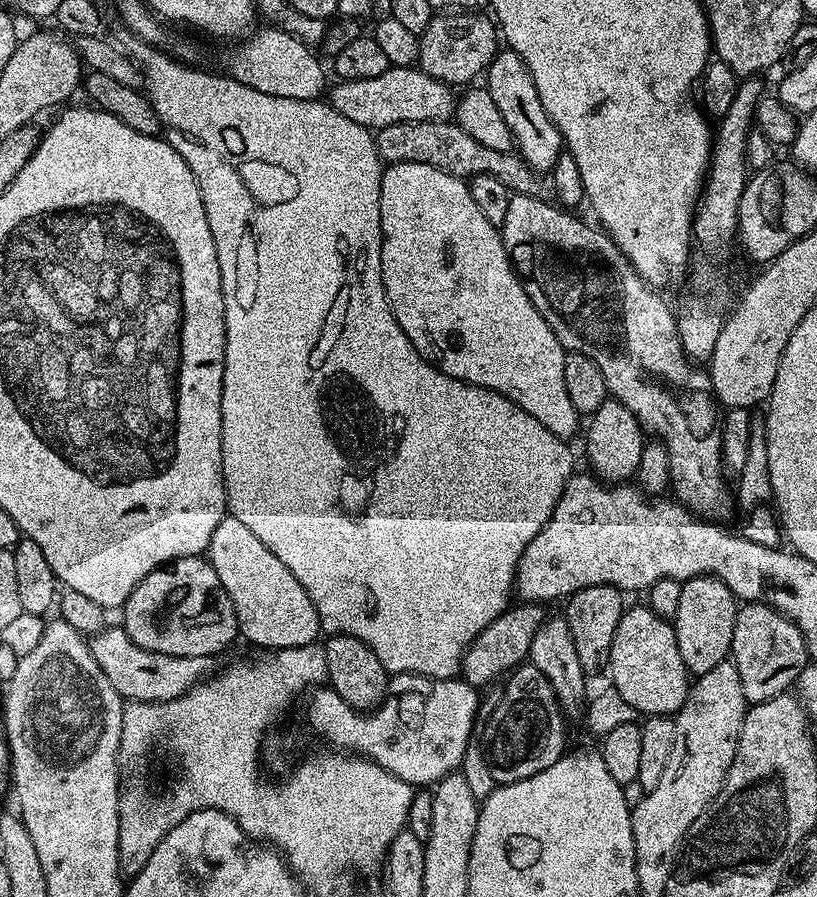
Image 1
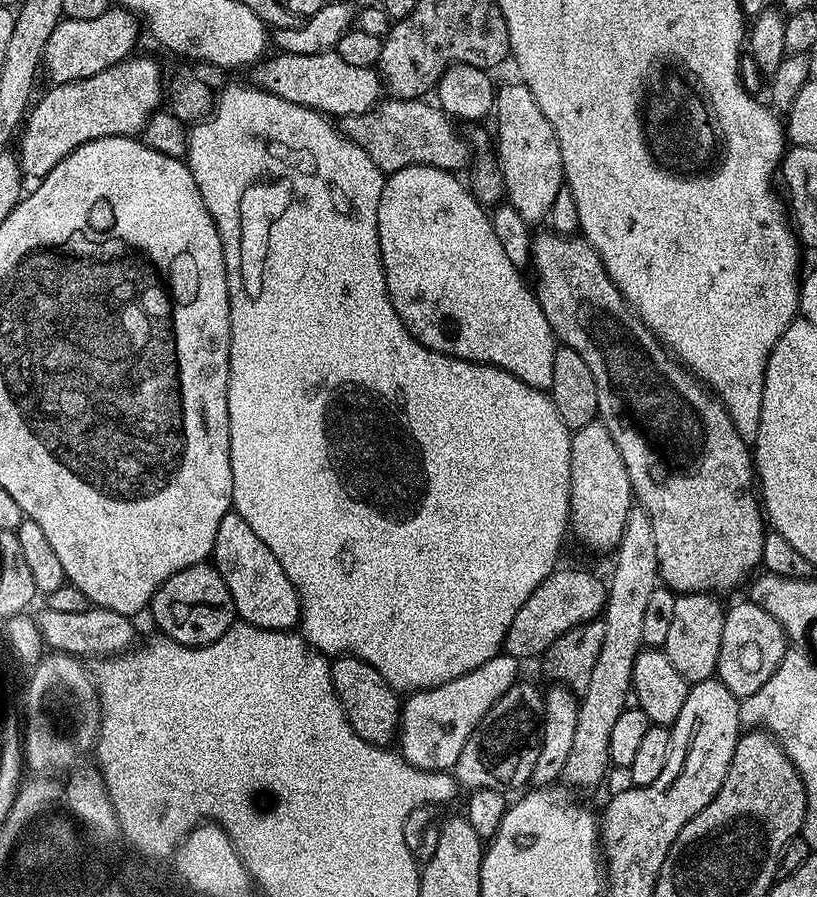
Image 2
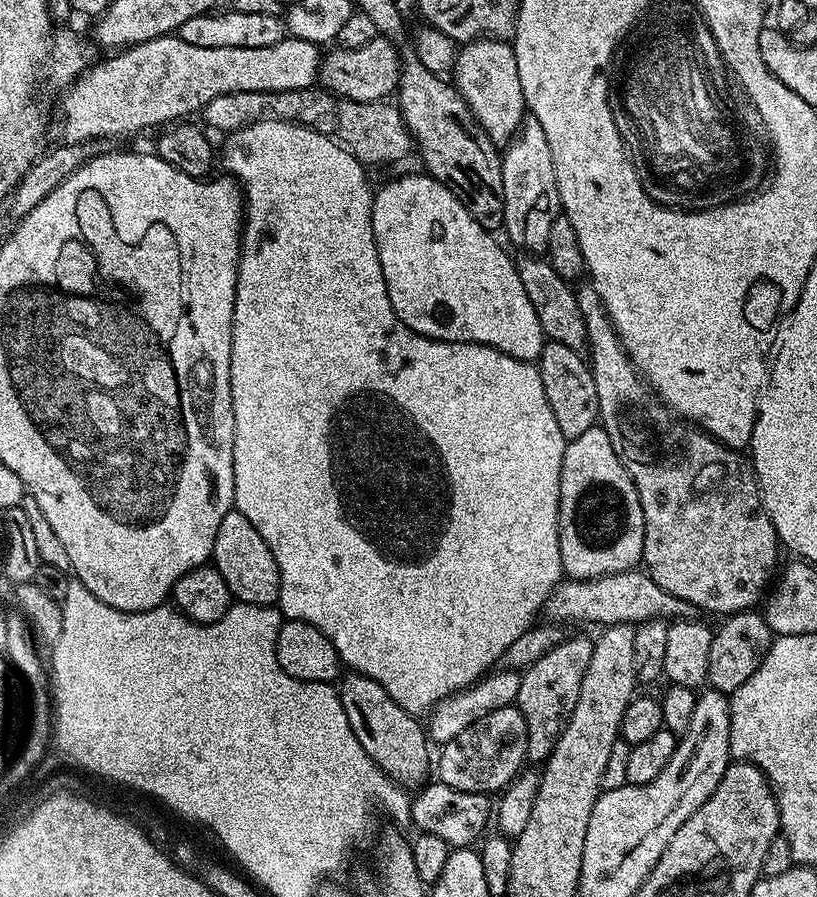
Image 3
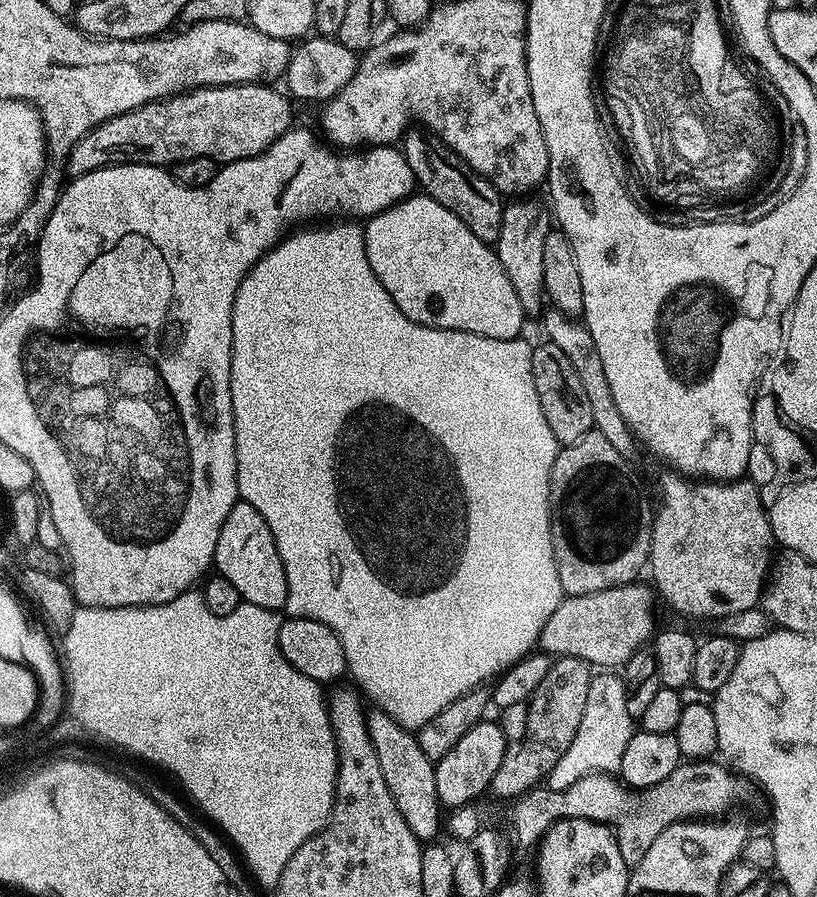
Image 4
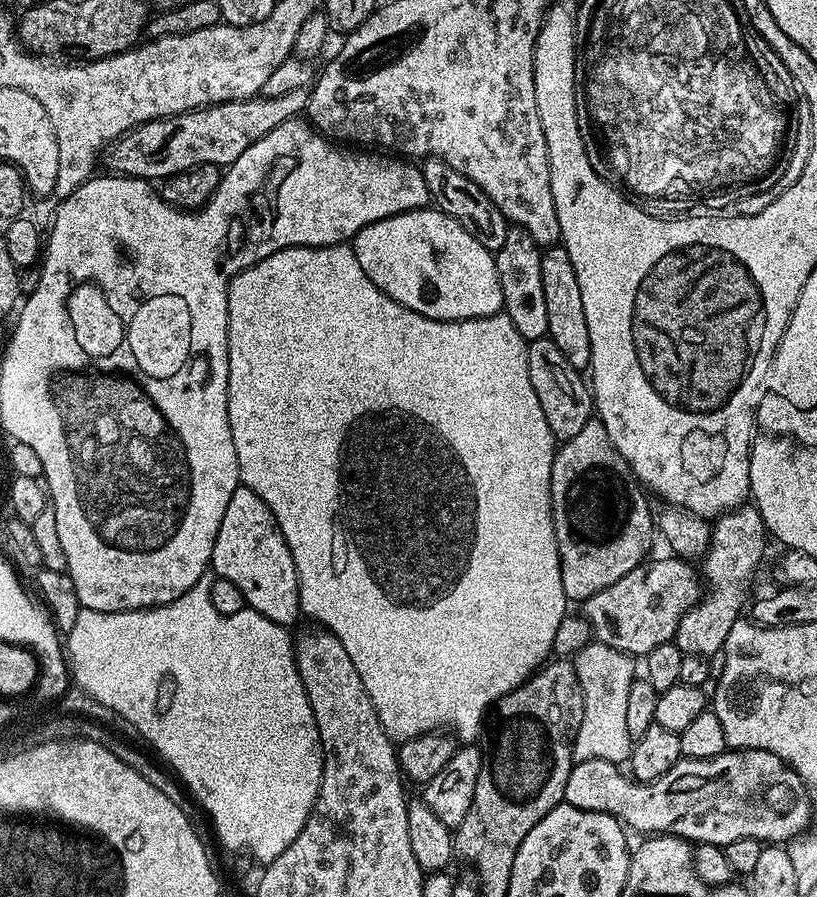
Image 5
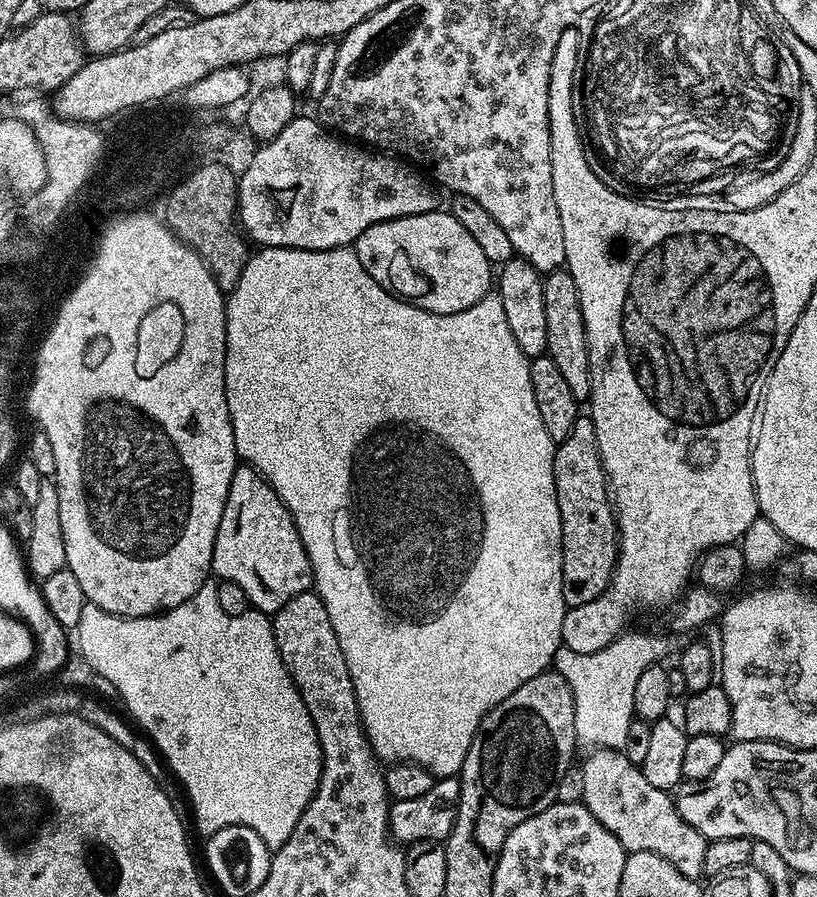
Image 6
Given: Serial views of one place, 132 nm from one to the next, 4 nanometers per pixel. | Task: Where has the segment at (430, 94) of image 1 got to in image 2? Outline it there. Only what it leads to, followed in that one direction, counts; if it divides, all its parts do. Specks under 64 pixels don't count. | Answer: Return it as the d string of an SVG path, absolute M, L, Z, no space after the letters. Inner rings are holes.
M335 50L318 54L280 52L275 55L269 55L255 65L255 87L278 94L278 98L286 98L286 102L298 102L298 106L313 108L329 118L366 114L366 110L375 108L385 95L386 89L376 68L349 66Z

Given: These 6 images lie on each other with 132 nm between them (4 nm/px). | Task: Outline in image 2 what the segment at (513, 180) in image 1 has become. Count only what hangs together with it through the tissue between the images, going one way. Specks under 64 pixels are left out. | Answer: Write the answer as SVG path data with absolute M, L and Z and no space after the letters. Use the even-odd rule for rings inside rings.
M385 99L366 114L341 116L340 133L370 154L370 162L391 174L406 166L434 166L443 172L459 173L470 164L470 144L456 133L457 125L435 103L427 99ZM456 127L456 128L455 128ZM461 168L461 170L459 169Z

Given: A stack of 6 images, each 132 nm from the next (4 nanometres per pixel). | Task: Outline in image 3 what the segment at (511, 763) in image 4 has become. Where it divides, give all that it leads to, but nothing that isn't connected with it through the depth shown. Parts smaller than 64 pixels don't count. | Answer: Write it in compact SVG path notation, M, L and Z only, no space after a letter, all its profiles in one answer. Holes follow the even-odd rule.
M571 636L543 654L542 658L526 668L520 677L515 707L519 708L526 718L528 760L532 762L548 759L556 739L564 733L568 715L572 713L574 706L578 706L578 690L582 674L586 674L586 666L590 666L593 641L584 636Z

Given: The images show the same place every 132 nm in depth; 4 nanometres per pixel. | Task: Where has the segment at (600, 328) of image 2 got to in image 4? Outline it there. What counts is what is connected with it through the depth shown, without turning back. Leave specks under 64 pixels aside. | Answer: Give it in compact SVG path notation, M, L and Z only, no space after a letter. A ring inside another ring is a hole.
M664 470L664 473L660 476L660 505L657 503L654 508L654 515L652 518L652 541L650 542L650 554L648 555L647 567L652 568L652 580L651 583L654 585L655 591L661 596L664 595L664 600L673 608L676 612L681 612L684 616L689 616L692 620L708 620L708 622L715 622L718 618L722 618L726 614L738 614L738 610L750 610L751 608L757 607L761 603L761 593L764 591L765 583L769 576L770 565L774 560L774 537L772 535L772 527L768 521L768 509L766 507L765 497L762 495L761 489L756 485L751 478L741 478L739 480L705 480L703 478L693 478L690 476L683 475L675 470Z

